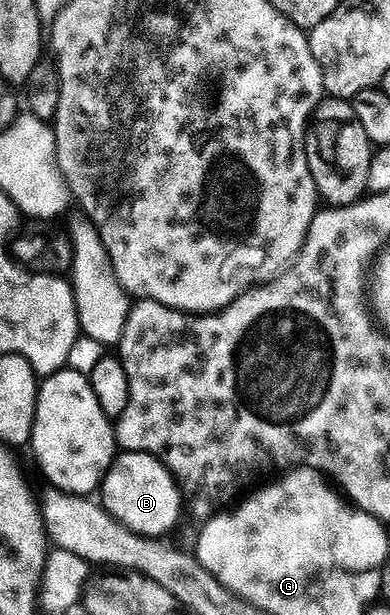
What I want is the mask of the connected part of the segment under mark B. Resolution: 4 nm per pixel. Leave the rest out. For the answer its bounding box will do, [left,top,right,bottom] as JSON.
[101,451,181,538]

